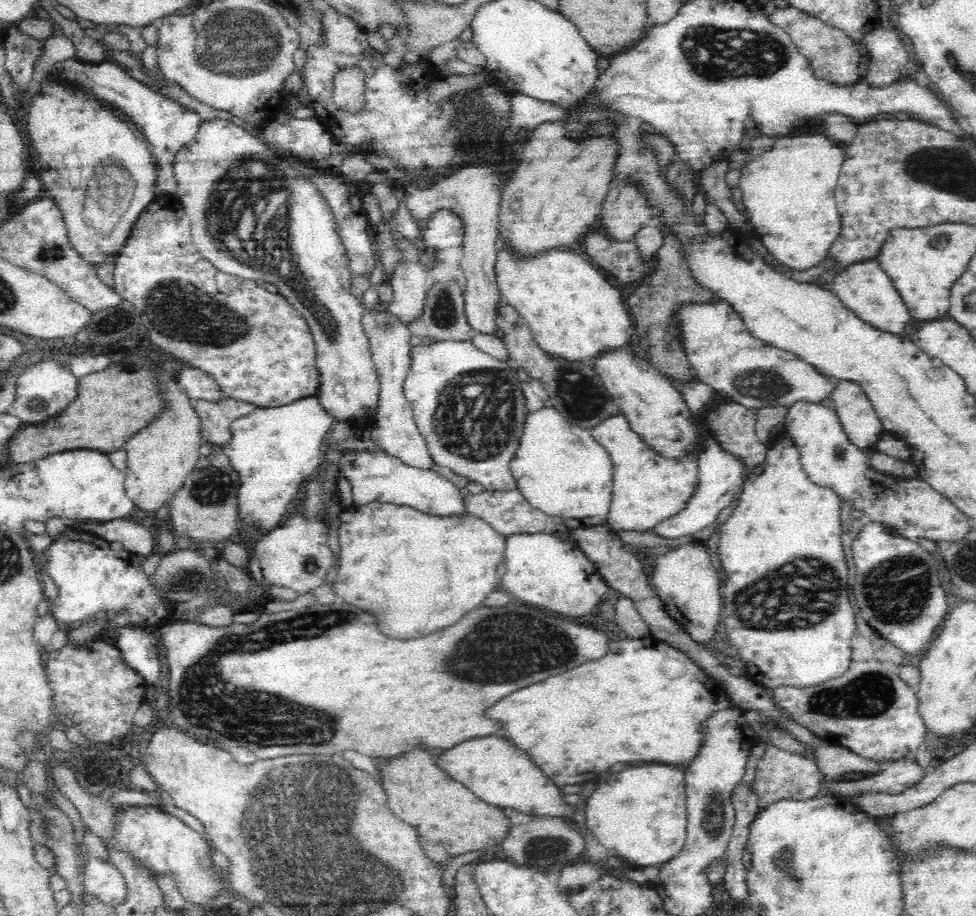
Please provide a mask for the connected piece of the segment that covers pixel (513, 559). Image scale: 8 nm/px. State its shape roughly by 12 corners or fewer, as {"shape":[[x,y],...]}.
{"shape":[[505,537],[500,580],[520,602],[594,613],[610,590],[578,544]]}

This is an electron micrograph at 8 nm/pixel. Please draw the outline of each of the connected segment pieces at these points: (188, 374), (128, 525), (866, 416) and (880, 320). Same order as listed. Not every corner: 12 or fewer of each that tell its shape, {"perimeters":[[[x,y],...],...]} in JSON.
{"perimeters":[[[186,367],[176,375],[193,402],[224,397],[203,370]],[[126,518],[86,520],[80,528],[108,542],[124,552],[156,552],[154,532]],[[862,389],[831,398],[850,444],[872,451],[884,428]],[[875,258],[836,272],[860,320],[904,334],[911,314]]]}

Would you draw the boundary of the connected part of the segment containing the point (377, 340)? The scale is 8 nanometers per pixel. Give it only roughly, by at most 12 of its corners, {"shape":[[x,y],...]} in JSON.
{"shape":[[377,305],[361,320],[380,384],[371,439],[406,466],[436,464],[403,393],[411,332]]}

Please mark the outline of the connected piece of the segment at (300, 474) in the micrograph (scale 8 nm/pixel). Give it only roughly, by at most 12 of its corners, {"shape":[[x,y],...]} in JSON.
{"shape":[[315,395],[257,407],[222,447],[248,562],[325,463]]}

